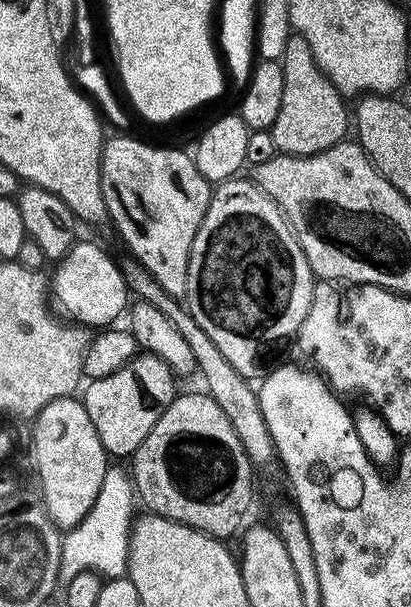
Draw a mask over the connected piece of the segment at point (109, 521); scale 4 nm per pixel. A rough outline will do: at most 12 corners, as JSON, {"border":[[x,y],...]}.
{"border":[[106,469],[61,539],[61,577],[120,578],[129,564],[132,477]]}

